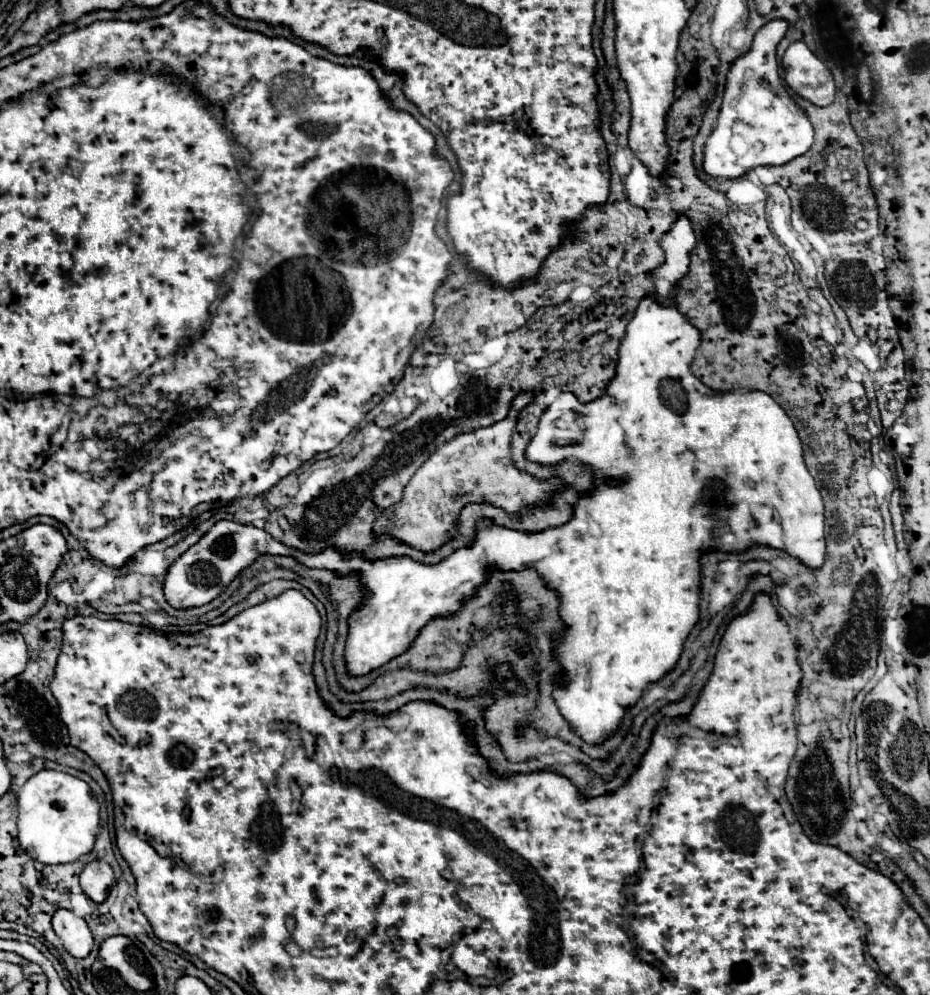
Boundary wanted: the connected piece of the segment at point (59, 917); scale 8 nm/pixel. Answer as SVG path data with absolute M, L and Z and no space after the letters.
M57 910L51 918L51 924L55 934L61 938L63 948L73 958L85 958L91 952L93 936L81 916L75 916L71 910Z

